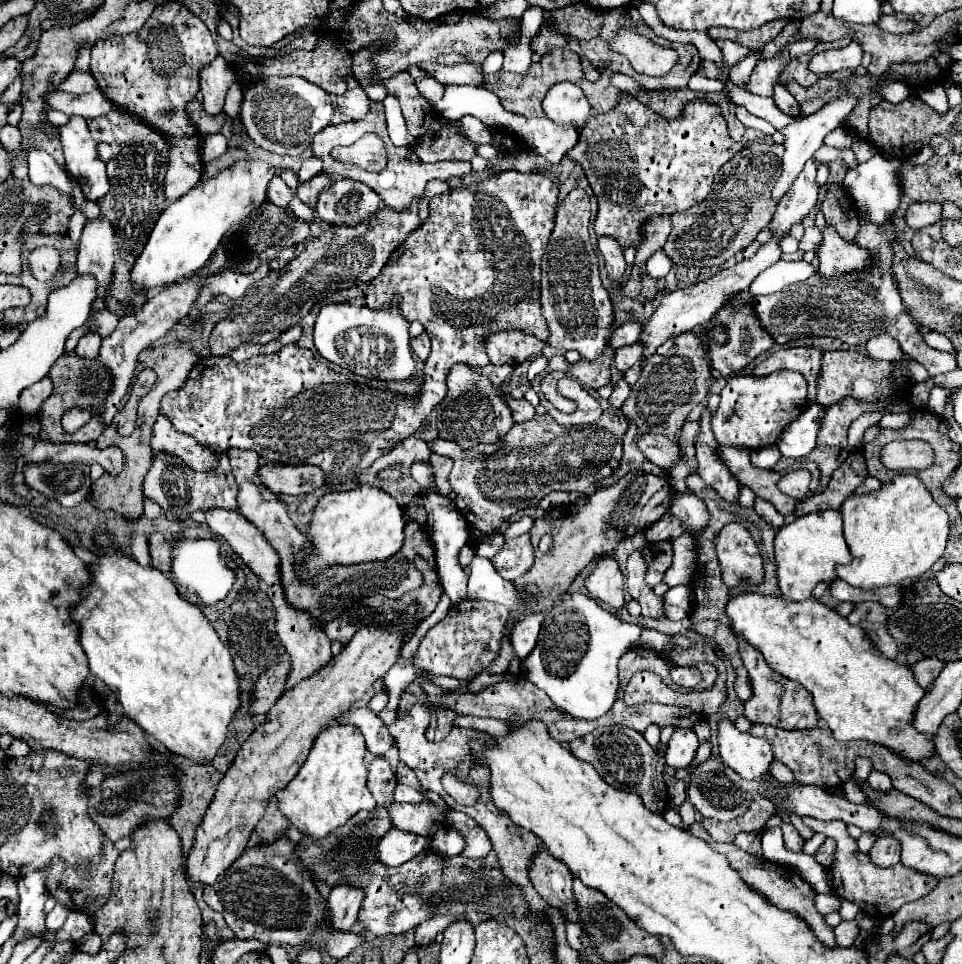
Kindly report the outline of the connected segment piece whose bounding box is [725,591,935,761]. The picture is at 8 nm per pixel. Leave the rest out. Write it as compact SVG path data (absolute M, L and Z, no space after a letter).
M747 591L747 593L731 597L725 613L729 619L731 631L739 633L747 643L759 649L767 665L775 673L791 681L799 681L813 695L813 705L817 709L819 719L833 731L833 737L837 741L853 741L853 739L875 741L897 751L901 757L911 761L921 761L923 757L935 755L931 737L925 737L923 733L909 727L909 721L913 719L913 711L919 699L925 695L925 689L917 685L909 667L903 667L883 657L879 649L871 643L869 635L861 627L851 625L833 607L821 603L815 597L795 603L783 597L759 595L759 593Z

